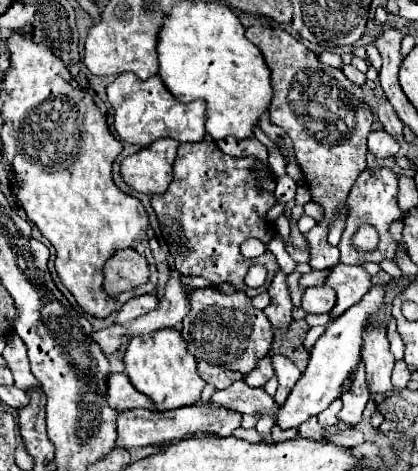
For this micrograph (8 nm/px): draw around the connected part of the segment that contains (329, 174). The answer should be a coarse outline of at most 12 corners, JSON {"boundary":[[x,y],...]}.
{"boundary":[[250,26],[272,70],[270,122],[324,218],[310,266],[338,264],[330,222],[366,168],[372,108],[282,28]]}

